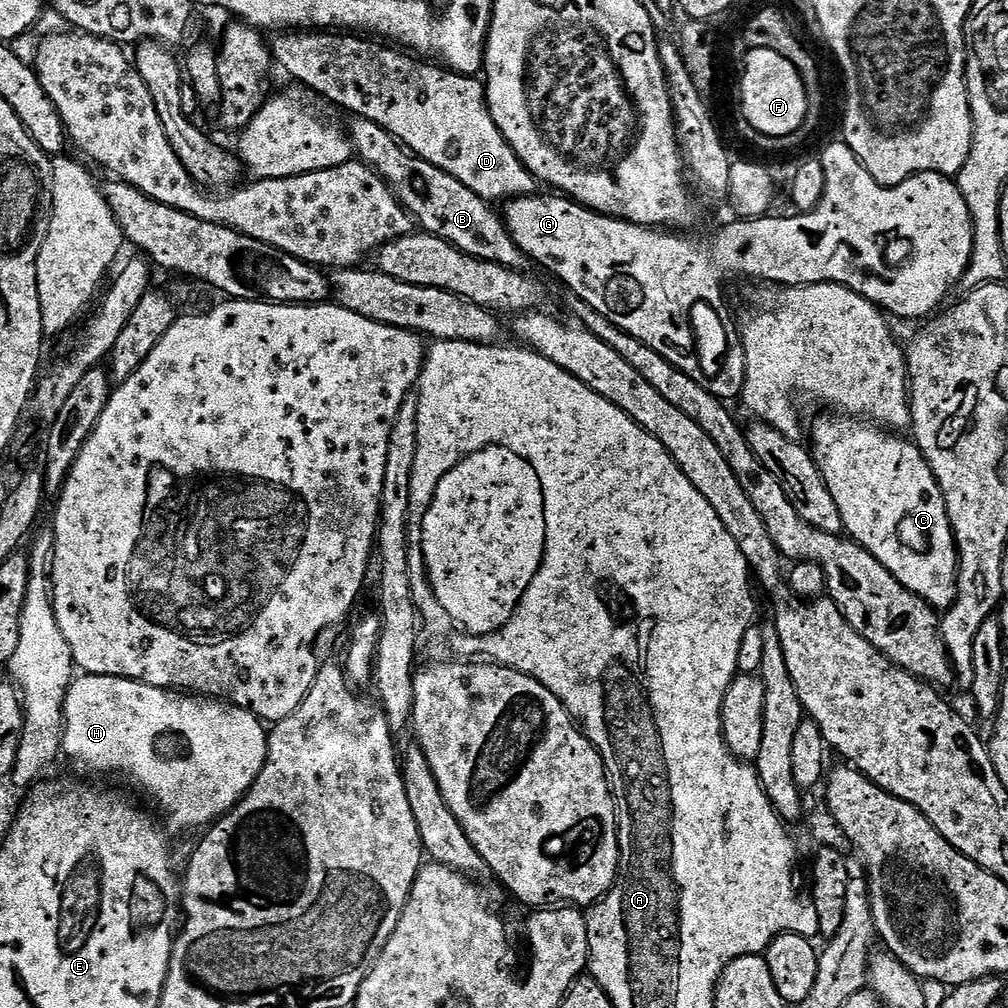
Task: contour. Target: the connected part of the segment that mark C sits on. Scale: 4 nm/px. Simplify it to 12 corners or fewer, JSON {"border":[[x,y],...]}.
{"border":[[812,424],[844,532],[932,608],[956,600],[946,502],[911,439]]}

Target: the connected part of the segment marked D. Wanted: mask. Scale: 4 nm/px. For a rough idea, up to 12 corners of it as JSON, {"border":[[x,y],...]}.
{"border":[[288,30],[279,71],[507,202],[537,191],[483,79]]}

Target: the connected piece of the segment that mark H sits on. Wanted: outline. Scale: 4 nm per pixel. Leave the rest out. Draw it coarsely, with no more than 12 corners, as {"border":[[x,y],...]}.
{"border":[[73,679],[62,752],[174,831],[215,825],[266,762],[250,710]]}

